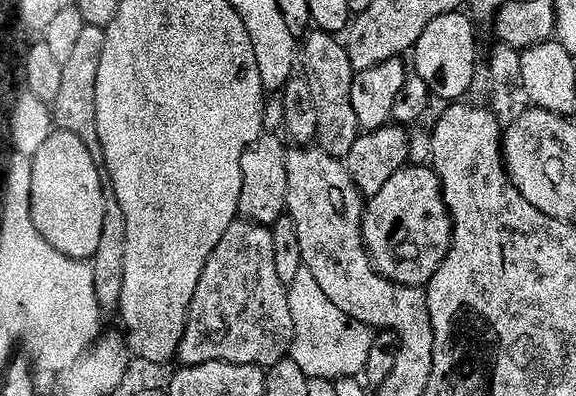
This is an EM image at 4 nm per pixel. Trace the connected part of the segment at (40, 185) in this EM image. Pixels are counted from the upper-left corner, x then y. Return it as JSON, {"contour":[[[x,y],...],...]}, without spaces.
{"contour":[[[56,129],[31,158],[31,167],[31,215],[41,236],[65,256],[94,259],[97,244],[101,244],[101,228],[105,225],[105,178],[100,163],[81,144],[81,136]]]}

